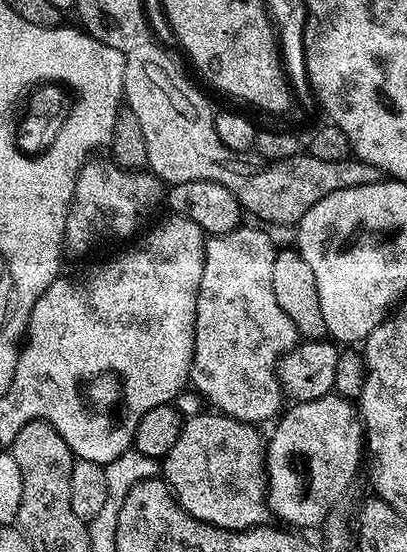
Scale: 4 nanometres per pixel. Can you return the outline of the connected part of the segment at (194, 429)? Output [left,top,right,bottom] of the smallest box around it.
[162,412,270,530]

